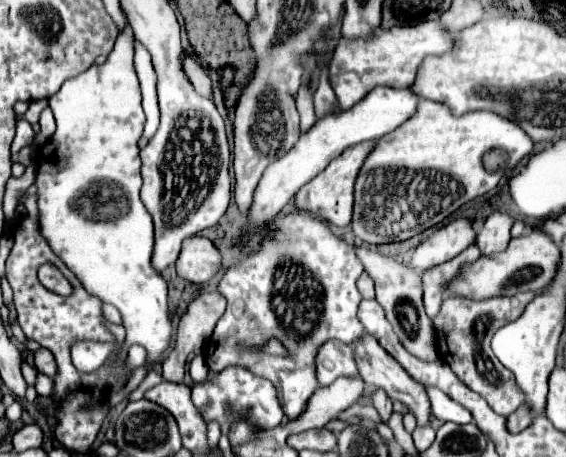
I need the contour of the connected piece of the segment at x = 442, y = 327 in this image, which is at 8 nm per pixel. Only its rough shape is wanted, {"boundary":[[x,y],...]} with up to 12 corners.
{"boundary":[[536,291],[450,295],[434,319],[440,357],[494,413],[522,403],[490,349]]}

